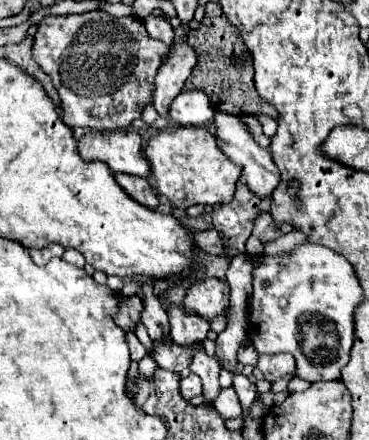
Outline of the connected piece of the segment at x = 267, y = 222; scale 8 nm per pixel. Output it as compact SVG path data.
M268 212L258 214L258 218L254 220L254 228L252 228L252 236L256 236L260 242L270 242L276 240L282 234L288 234L292 228L288 228L288 224L282 224L282 228L278 230L272 216Z

